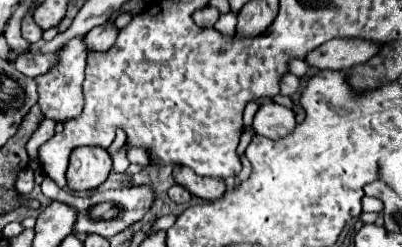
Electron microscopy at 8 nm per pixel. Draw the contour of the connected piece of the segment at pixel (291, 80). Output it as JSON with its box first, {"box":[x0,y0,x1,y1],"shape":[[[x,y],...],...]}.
{"box":[281,73,299,95],"shape":[[[285,73],[281,77],[281,95],[293,95],[299,87],[299,79],[293,73]]]}

